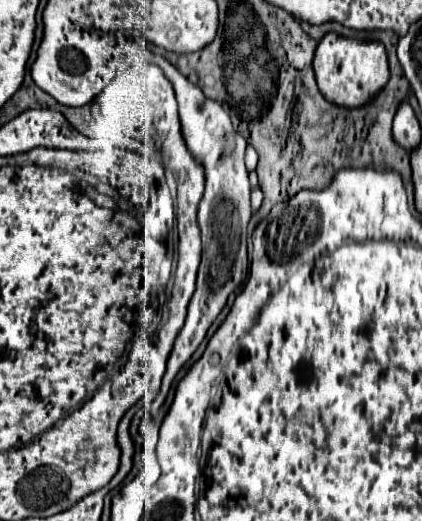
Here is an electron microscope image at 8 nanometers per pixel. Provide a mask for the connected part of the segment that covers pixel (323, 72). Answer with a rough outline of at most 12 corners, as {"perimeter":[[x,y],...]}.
{"perimeter":[[328,32],[314,72],[326,100],[366,104],[390,78],[382,42]]}

